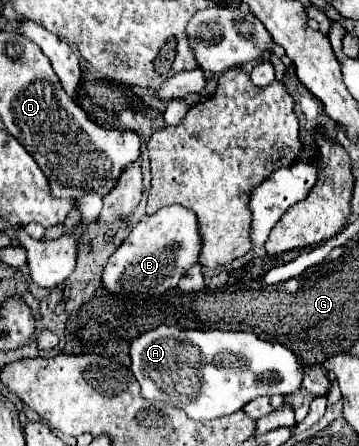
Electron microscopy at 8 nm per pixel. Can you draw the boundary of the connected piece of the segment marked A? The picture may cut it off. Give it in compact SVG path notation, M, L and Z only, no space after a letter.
M167 325L151 329L131 343L131 371L141 385L143 399L169 403L185 411L191 419L217 419L223 415L231 415L243 409L245 403L249 403L251 399L263 395L293 395L301 389L305 375L305 367L299 365L293 351L289 351L281 343L265 341L251 331L191 331Z

